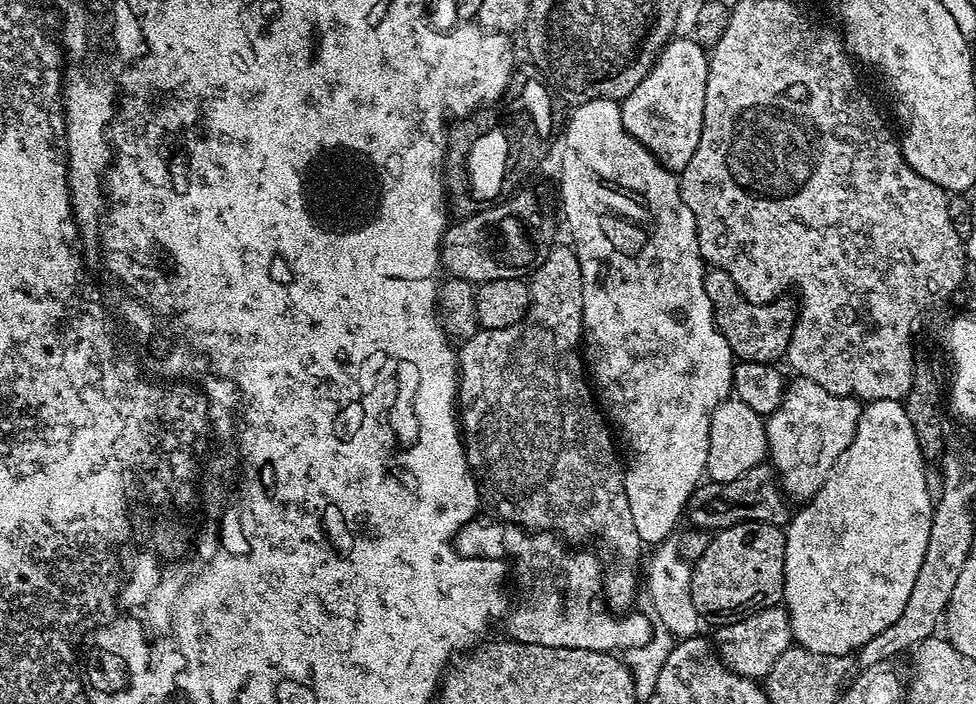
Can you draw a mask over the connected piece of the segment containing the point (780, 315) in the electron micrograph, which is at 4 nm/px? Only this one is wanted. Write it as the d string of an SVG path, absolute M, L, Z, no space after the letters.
M709 267L704 273L704 285L706 286L706 298L710 298L716 328L722 334L722 338L726 338L733 357L737 361L745 360L746 362L758 362L759 364L776 364L787 357L788 343L792 337L798 315L798 304L795 299L781 298L771 300L769 304L750 302L734 286L734 278L730 278L730 274L726 274L726 270L721 268Z

